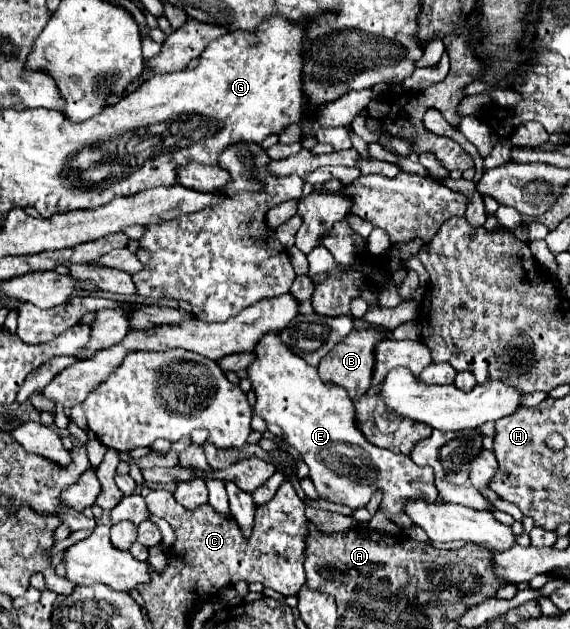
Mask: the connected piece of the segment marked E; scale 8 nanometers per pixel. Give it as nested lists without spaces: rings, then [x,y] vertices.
[[[279,332],[265,334],[257,342],[253,352],[255,352],[255,362],[253,362],[251,368],[247,368],[247,378],[251,382],[251,388],[255,390],[255,396],[257,396],[255,412],[259,416],[263,416],[265,422],[279,424],[285,430],[287,444],[295,446],[301,452],[305,464],[311,470],[309,478],[313,480],[313,484],[315,484],[315,488],[317,488],[317,492],[323,500],[337,502],[337,504],[349,506],[353,510],[359,510],[359,508],[367,506],[371,494],[377,488],[383,488],[381,508],[389,510],[391,514],[403,514],[403,502],[409,500],[409,498],[423,496],[429,502],[435,502],[437,488],[433,486],[433,470],[429,466],[419,468],[405,454],[393,454],[391,450],[383,450],[383,448],[377,448],[377,446],[369,444],[355,424],[355,410],[353,410],[353,402],[351,402],[349,394],[341,386],[325,384],[319,378],[317,368],[307,366],[307,362],[303,362],[303,358],[293,354],[279,340]]]

